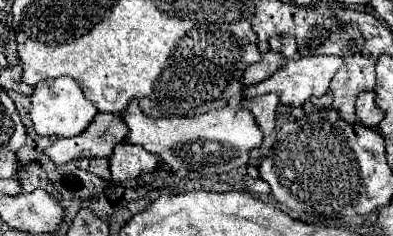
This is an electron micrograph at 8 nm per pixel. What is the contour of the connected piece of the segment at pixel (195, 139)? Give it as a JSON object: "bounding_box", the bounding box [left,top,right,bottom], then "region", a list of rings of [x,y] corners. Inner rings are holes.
{"bounding_box":[120,98,264,176],"region":[[[132,98],[128,108],[120,114],[128,126],[126,144],[138,144],[144,150],[158,154],[162,162],[172,170],[198,172],[200,176],[224,174],[248,164],[248,152],[256,146],[264,146],[264,136],[256,126],[256,120],[246,108],[222,108],[192,118],[152,118],[144,114],[138,100]]]}

